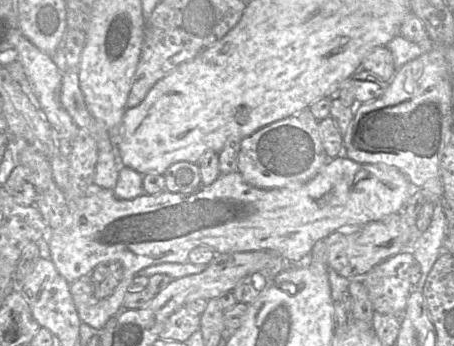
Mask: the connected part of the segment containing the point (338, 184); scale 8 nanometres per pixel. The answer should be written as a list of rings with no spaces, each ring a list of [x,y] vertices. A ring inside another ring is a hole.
[[[345,155],[329,159],[321,171],[308,183],[297,188],[281,189],[260,189],[246,183],[238,171],[227,174],[220,174],[210,185],[200,184],[189,193],[171,193],[162,191],[156,195],[143,194],[132,200],[118,199],[111,189],[93,188],[90,193],[81,197],[76,204],[71,206],[69,214],[62,225],[56,229],[49,230],[46,237],[49,243],[51,260],[59,274],[69,283],[77,281],[80,277],[89,276],[92,269],[103,262],[119,261],[124,267],[126,283],[131,283],[137,272],[143,268],[160,263],[185,263],[188,261],[189,253],[197,246],[206,246],[216,254],[227,254],[236,252],[266,251],[276,252],[289,260],[300,260],[310,254],[314,244],[342,227],[361,227],[369,222],[380,220],[390,214],[401,212],[414,190],[403,173],[394,167],[382,167],[375,164],[362,164],[351,160]]]

